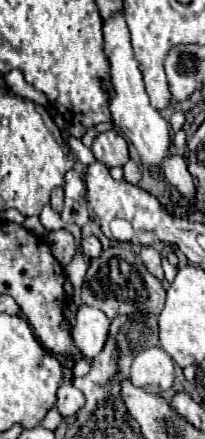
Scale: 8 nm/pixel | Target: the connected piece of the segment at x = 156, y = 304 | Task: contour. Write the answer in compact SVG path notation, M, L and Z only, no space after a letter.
M110 246L96 260L92 260L82 284L82 302L102 310L108 318L132 314L136 310L158 314L164 308L164 298L166 292L162 290L160 280L148 272L148 268L140 262L140 256L120 246Z

